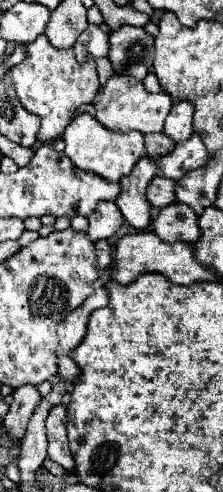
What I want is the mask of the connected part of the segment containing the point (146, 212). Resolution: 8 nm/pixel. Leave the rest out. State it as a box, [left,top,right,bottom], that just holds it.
[115,158,155,230]

